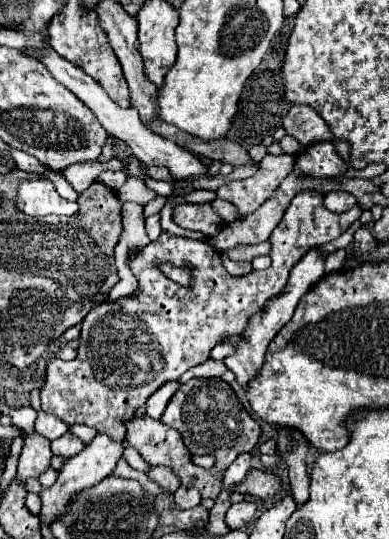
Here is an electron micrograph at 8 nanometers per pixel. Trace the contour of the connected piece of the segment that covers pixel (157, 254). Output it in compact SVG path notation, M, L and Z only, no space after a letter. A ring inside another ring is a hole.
M316 192L298 194L288 206L282 222L270 234L272 266L262 272L252 270L246 276L230 276L222 266L220 254L216 254L216 250L210 244L162 232L158 240L144 246L136 258L130 258L130 268L134 276L138 278L140 296L128 296L114 304L100 304L94 310L90 310L90 314L82 322L78 356L72 362L58 360L58 362L48 364L46 382L40 388L42 410L58 416L68 426L84 424L84 426L96 428L98 432L106 432L114 440L124 440L124 434L126 434L126 428L122 424L124 418L132 418L140 408L144 408L150 394L154 394L162 384L170 380L178 380L188 368L206 362L210 356L210 350L218 342L224 342L224 338L226 342L236 340L246 328L250 316L262 310L266 300L270 300L272 296L278 296L284 290L290 270L300 262L300 258L308 250L318 248L330 240L336 240L362 214L360 206L354 206L342 214L332 214L324 208L322 200L324 196ZM160 262L170 262L174 266L184 266L186 262L190 262L194 266L194 270L190 270L194 276L194 286L184 288L164 278L164 274L156 268L156 264Z

